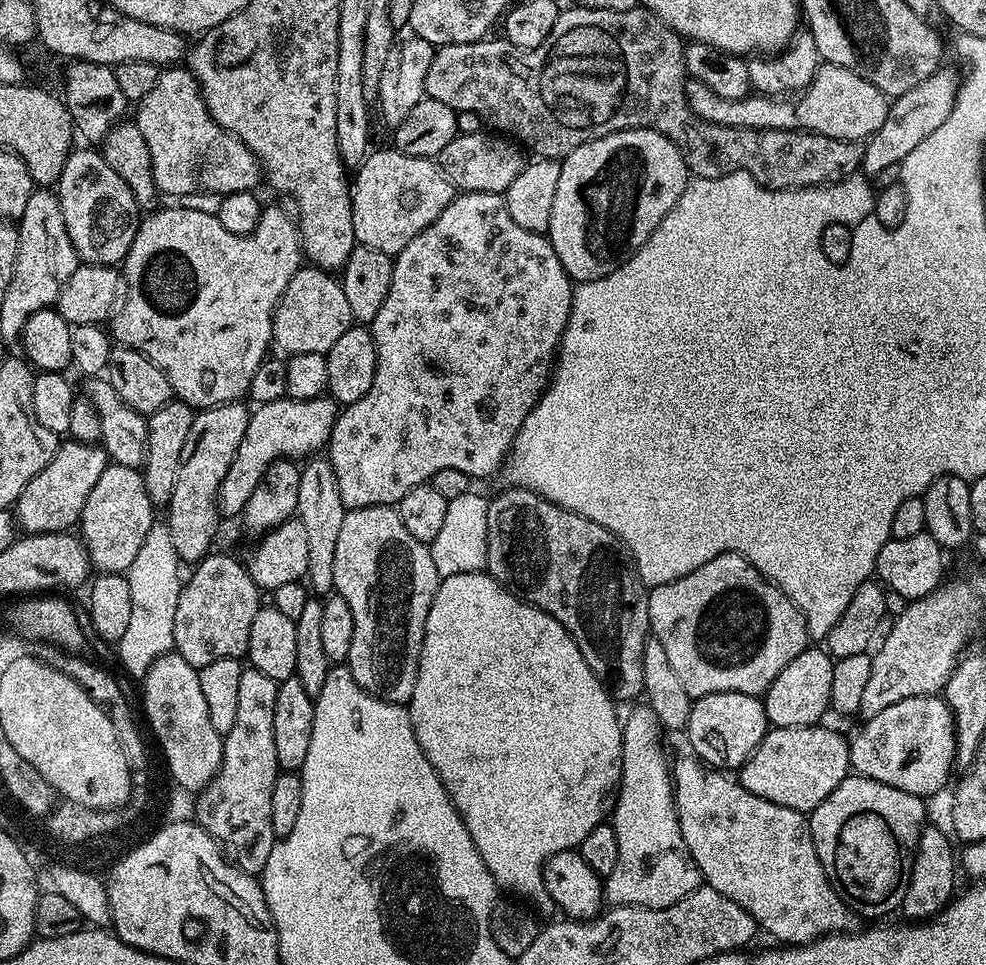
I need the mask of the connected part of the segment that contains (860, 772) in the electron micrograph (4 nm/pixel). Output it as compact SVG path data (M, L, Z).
M939 695L902 698L902 702L886 706L886 710L861 725L860 733L851 737L848 749L850 768L855 775L921 798L934 795L947 782L956 758L956 727L952 711Z

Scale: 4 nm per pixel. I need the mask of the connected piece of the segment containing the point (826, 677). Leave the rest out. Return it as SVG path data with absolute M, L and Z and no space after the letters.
M823 647L805 648L774 682L770 682L764 693L764 713L773 728L811 728L819 725L820 720L830 708L830 685L834 678L834 660Z

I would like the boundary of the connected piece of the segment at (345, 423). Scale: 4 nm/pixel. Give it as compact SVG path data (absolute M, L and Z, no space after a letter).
M461 191L453 195L450 206L446 206L446 210L442 210L442 214L438 214L438 218L434 218L434 222L394 258L390 294L386 294L382 310L378 310L370 325L376 347L374 382L363 398L347 405L337 415L334 430L328 439L326 457L332 464L338 494L345 509L399 505L401 498L410 494L414 486L429 483L440 470L460 470L471 478L499 473L508 459L508 453L512 451L512 443L516 441L522 422L526 422L530 410L540 400L541 392L549 387L556 353L560 350L560 340L564 337L566 322L570 318L573 291L574 281L566 274L562 262L558 262L558 254L554 254L554 246L547 235L522 230L522 226L510 218L510 210L506 210L501 193Z

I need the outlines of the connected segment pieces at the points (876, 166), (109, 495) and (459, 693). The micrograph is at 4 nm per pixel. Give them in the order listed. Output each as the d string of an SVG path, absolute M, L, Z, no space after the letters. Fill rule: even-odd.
M944 66L939 72L926 78L926 82L914 86L914 90L906 90L906 94L895 97L886 114L886 122L882 122L879 130L864 144L863 175L874 178L878 170L901 164L906 154L910 154L910 150L914 150L914 146L922 142L922 138L934 134L934 130L938 130L938 126L942 126L942 122L946 122L946 118L950 116L961 83L961 77L956 77L948 66Z
M109 463L108 468L102 470L102 475L98 477L94 490L90 490L90 498L86 498L86 506L82 506L78 525L78 535L83 540L85 548L88 549L89 565L100 574L106 572L127 573L129 566L134 562L135 555L138 554L139 547L142 546L143 539L150 532L150 526L154 522L152 512L154 512L154 506L146 494L141 469Z
M487 571L467 572L443 577L434 594L434 602L430 606L430 614L426 614L426 630L420 651L420 665L414 682L414 694L406 707L408 717L414 726L414 734L418 738L418 746L426 754L430 766L438 774L446 794L451 798L453 806L458 810L466 830L470 830L470 838L482 854L482 862L486 862L486 870L494 878L497 889L513 892L521 901L529 900L531 907L544 918L557 915L558 909L550 898L544 881L544 864L554 854L579 849L580 843L594 830L594 826L605 823L620 782L622 766L622 720L616 717L617 705L609 696L604 683L590 670L586 658L582 658L582 650L574 642L574 638L550 614L538 610L533 604L519 600L514 593L488 575Z

